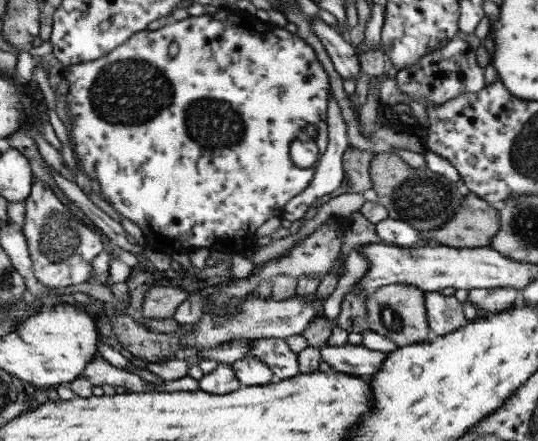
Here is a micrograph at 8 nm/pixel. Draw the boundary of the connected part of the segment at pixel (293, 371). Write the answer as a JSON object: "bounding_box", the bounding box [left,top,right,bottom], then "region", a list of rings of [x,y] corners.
{"bounding_box":[249,338,302,380],"region":[[[281,338],[254,339],[249,356],[255,355],[283,380],[293,379],[302,372],[299,354],[291,351],[287,341]]]}

